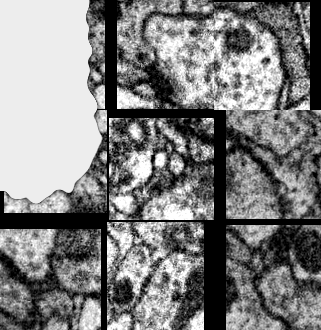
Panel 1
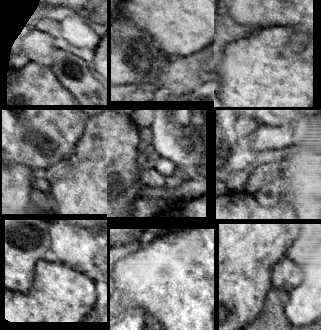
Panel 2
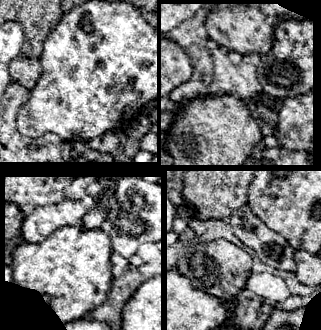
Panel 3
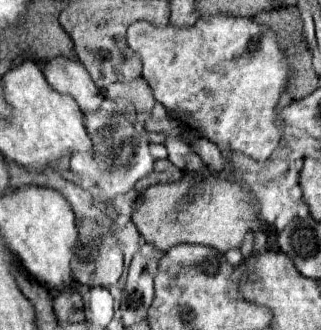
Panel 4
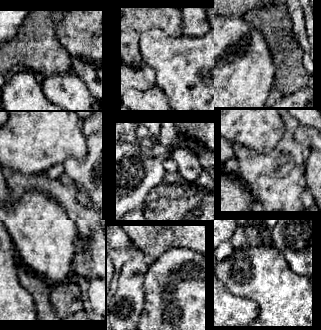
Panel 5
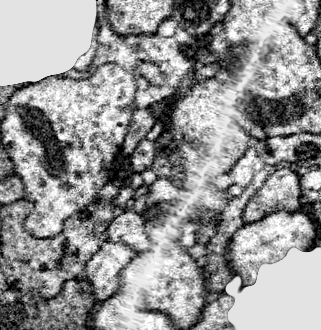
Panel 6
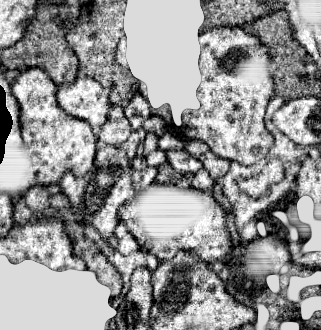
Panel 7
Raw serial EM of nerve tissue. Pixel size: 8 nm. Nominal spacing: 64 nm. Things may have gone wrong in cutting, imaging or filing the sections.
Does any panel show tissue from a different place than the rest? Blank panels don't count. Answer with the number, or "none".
none

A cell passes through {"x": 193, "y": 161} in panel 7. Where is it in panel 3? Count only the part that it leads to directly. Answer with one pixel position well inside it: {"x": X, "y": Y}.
{"x": 150, "y": 141}

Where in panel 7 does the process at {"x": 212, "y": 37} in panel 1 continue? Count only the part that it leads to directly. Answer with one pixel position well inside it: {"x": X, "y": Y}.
{"x": 213, "y": 87}

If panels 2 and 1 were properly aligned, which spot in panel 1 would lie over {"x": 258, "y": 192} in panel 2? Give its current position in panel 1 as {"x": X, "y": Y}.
{"x": 144, "y": 67}

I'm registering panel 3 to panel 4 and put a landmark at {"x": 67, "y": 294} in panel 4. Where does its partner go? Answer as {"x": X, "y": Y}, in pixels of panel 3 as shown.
{"x": 243, "y": 311}

